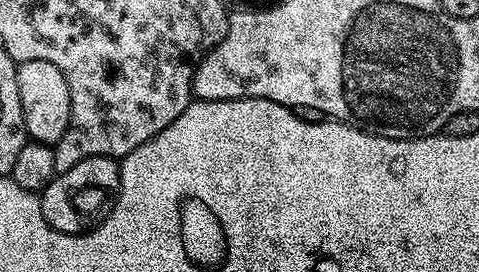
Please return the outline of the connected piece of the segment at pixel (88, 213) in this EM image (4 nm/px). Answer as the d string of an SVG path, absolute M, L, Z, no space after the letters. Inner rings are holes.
M86 157L86 161L78 161L74 169L59 172L42 190L40 208L44 220L62 233L83 235L91 231L110 213L121 178L119 162L110 157Z

